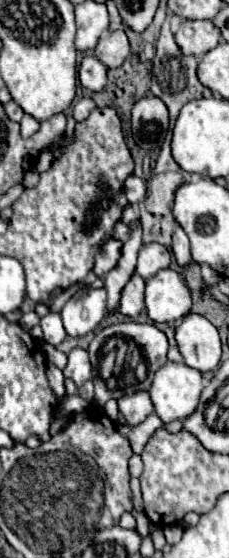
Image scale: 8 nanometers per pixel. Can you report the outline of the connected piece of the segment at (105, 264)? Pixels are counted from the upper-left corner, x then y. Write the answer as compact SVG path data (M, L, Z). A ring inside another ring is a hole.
M110 239L106 245L102 245L102 249L98 251L98 257L96 257L94 275L100 277L100 275L106 275L110 269L114 269L120 259L120 249L122 249L122 241L118 241L118 239Z

